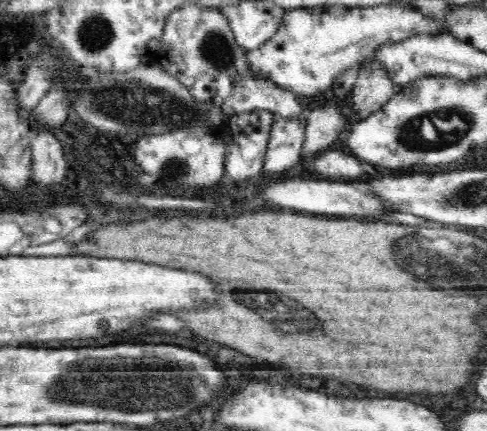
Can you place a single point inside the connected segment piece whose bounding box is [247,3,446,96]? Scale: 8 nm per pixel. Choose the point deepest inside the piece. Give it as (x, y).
(311, 49)

